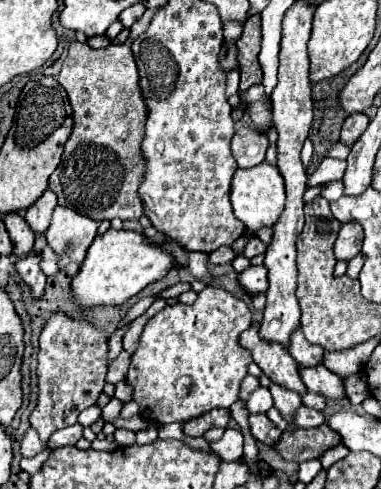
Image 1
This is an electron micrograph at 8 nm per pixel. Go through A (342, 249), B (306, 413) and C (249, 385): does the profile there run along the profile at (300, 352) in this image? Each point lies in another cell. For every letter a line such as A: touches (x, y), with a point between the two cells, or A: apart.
A: apart
B: apart
C: apart

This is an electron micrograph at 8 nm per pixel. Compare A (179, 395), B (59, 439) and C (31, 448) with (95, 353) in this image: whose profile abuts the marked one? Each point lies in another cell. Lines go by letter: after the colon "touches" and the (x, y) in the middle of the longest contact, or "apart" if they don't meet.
A: apart
B: touches (60, 429)
C: touches (38, 434)

